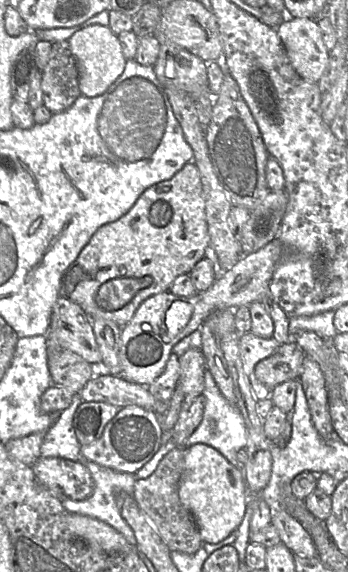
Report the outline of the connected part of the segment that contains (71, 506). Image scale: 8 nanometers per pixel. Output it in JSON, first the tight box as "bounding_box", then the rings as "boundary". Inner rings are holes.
{"bounding_box":[62,462,137,547],"boundary":[[[86,462],[86,465],[95,484],[93,493],[84,500],[62,501],[63,507],[70,513],[86,515],[107,523],[120,532],[132,546],[137,547],[135,534],[122,517],[116,502],[118,492],[134,494],[135,475],[93,462]]]}

